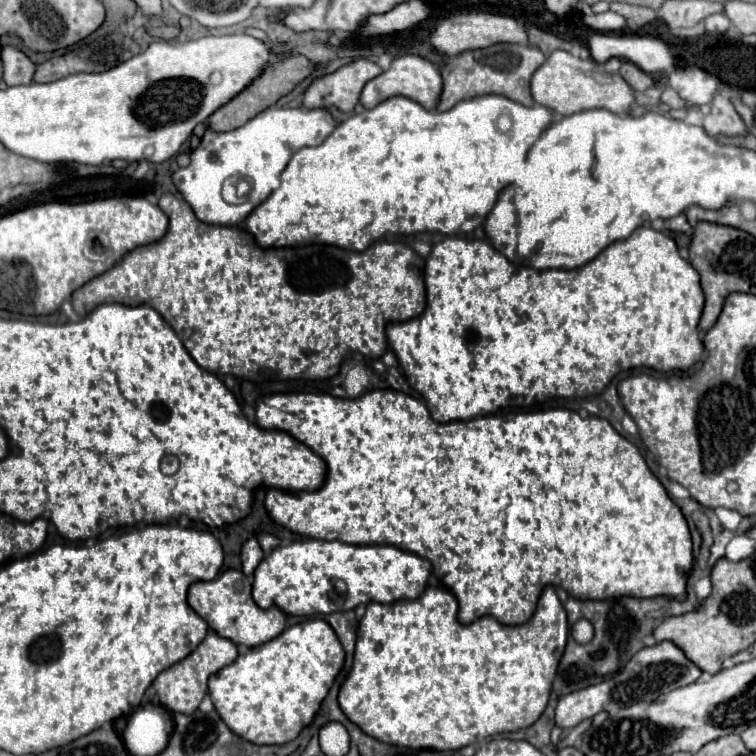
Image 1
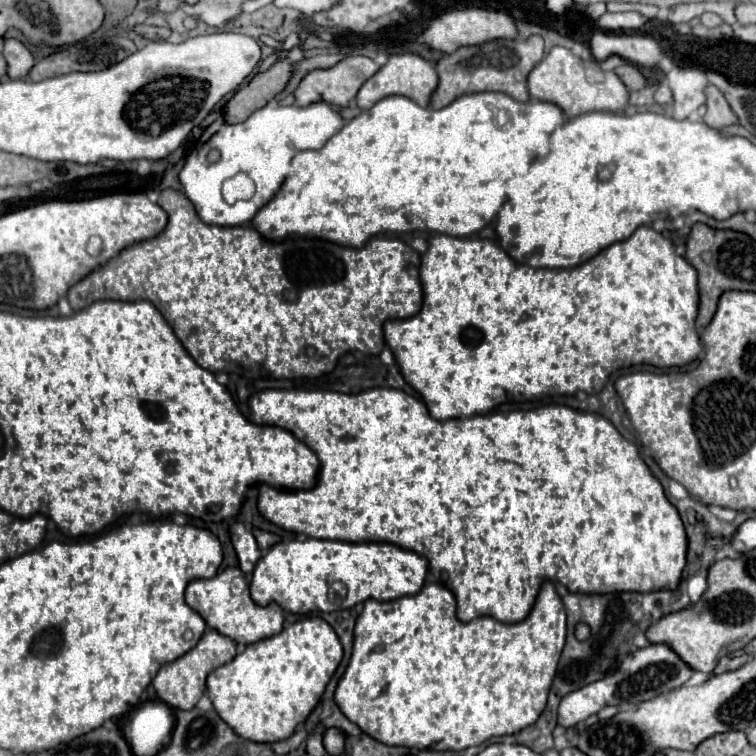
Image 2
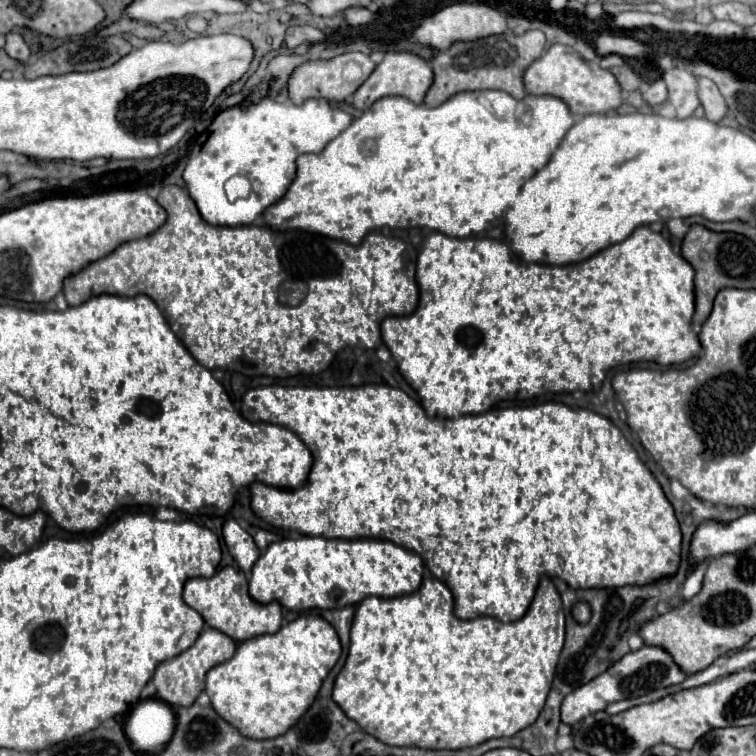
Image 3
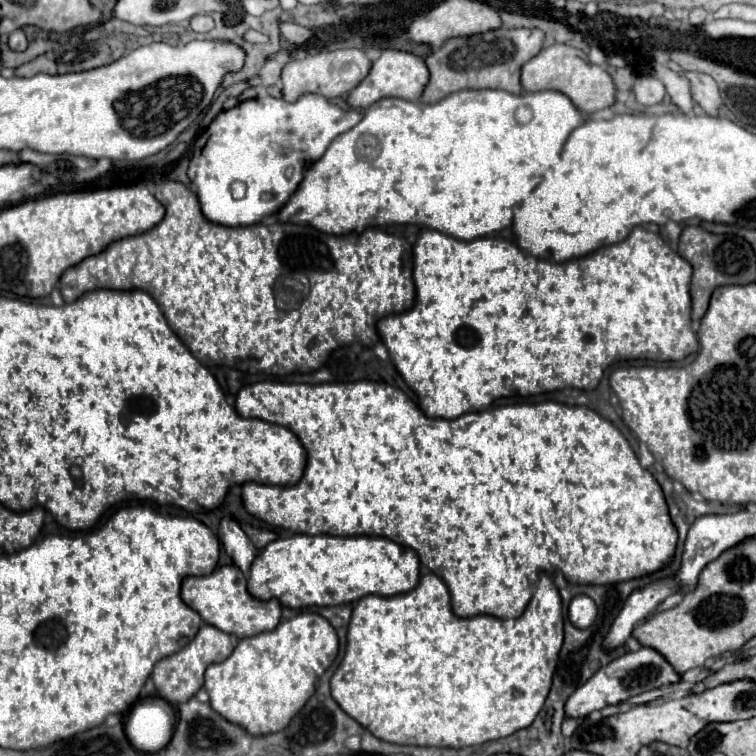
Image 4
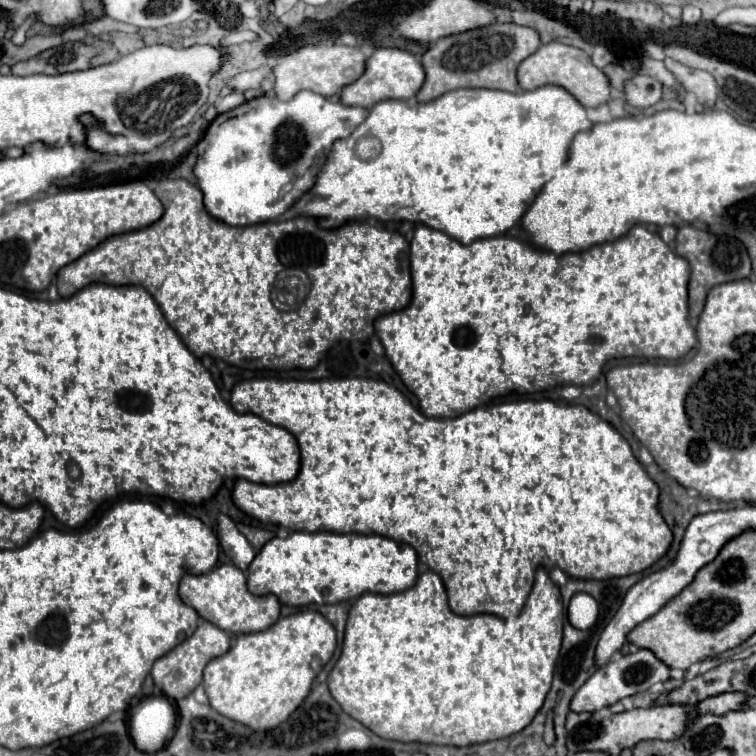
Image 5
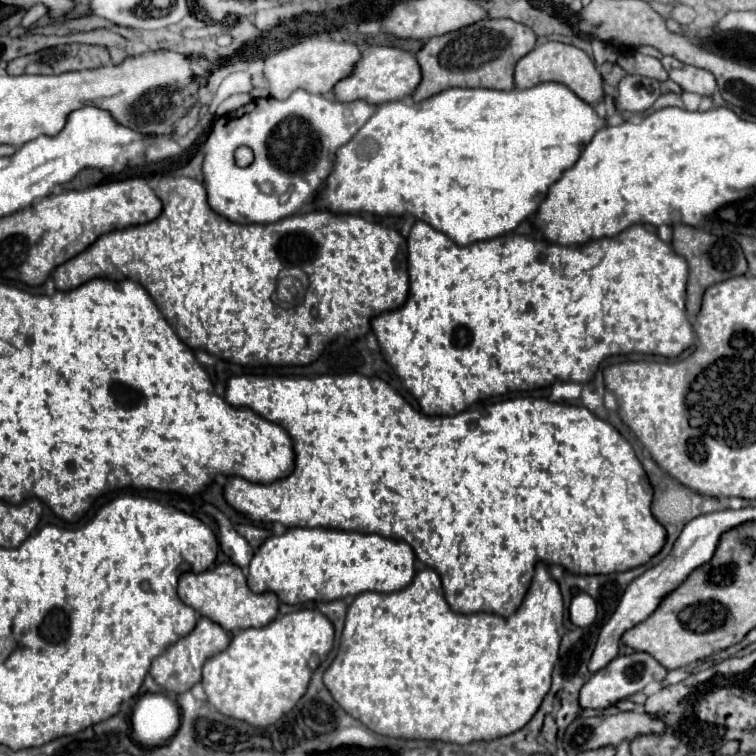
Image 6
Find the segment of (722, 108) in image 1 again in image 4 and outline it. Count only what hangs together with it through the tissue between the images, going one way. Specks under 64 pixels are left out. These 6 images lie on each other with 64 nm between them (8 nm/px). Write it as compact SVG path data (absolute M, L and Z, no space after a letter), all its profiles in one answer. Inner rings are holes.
M684 72L692 84L692 96L702 106L702 110L708 116L718 116L718 110L722 106L722 96L718 90L718 84L708 76L700 72Z

